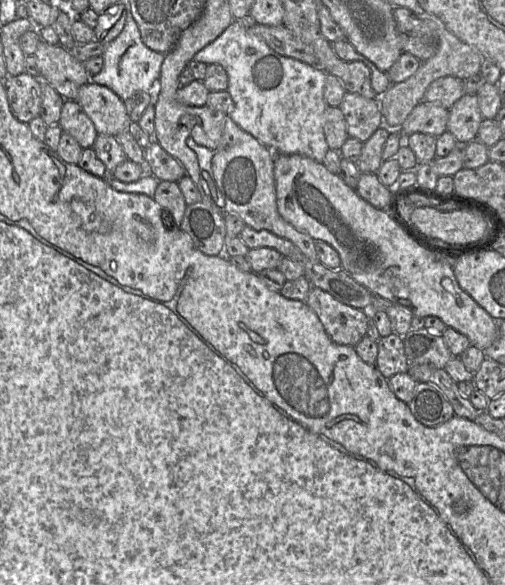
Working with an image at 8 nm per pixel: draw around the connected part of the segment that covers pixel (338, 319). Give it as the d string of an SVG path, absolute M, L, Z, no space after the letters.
M312 286L305 302L319 317L334 343L356 346L367 336L369 311L343 304L328 292Z

